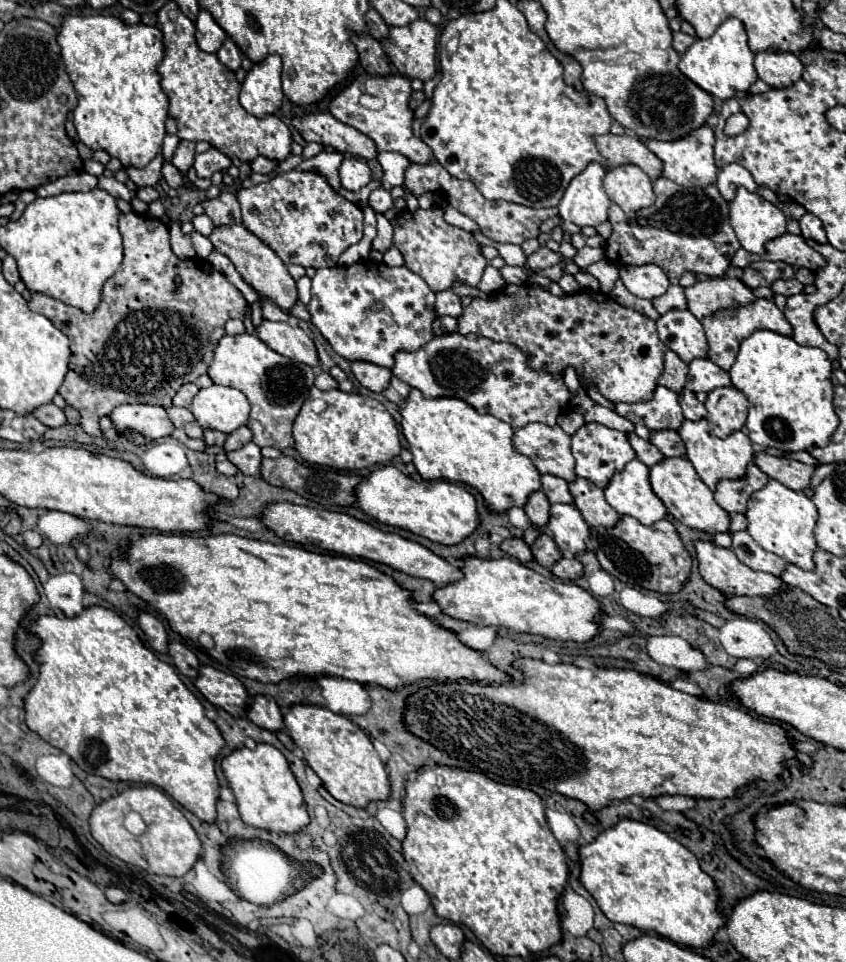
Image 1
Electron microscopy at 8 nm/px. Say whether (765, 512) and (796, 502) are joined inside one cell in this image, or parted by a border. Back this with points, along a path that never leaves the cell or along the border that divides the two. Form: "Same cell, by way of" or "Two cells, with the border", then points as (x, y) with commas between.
Same cell, by way of (781, 514)

